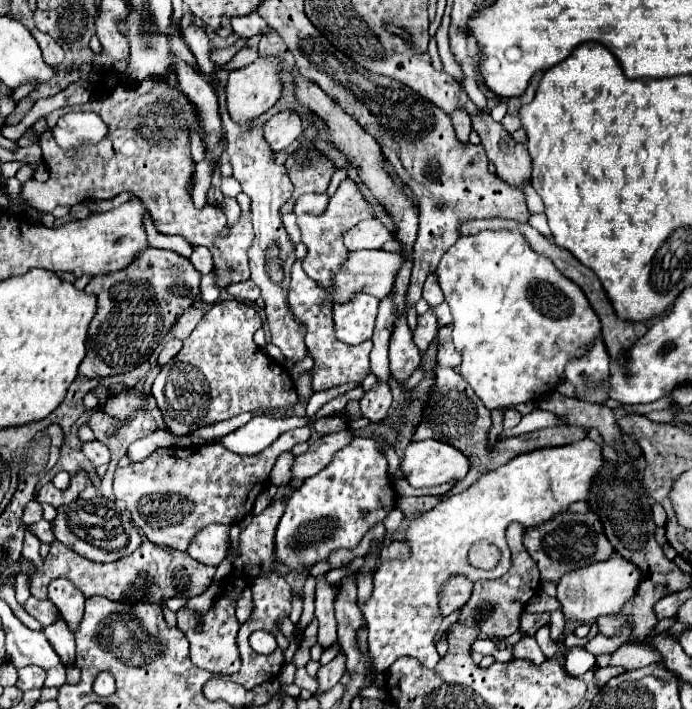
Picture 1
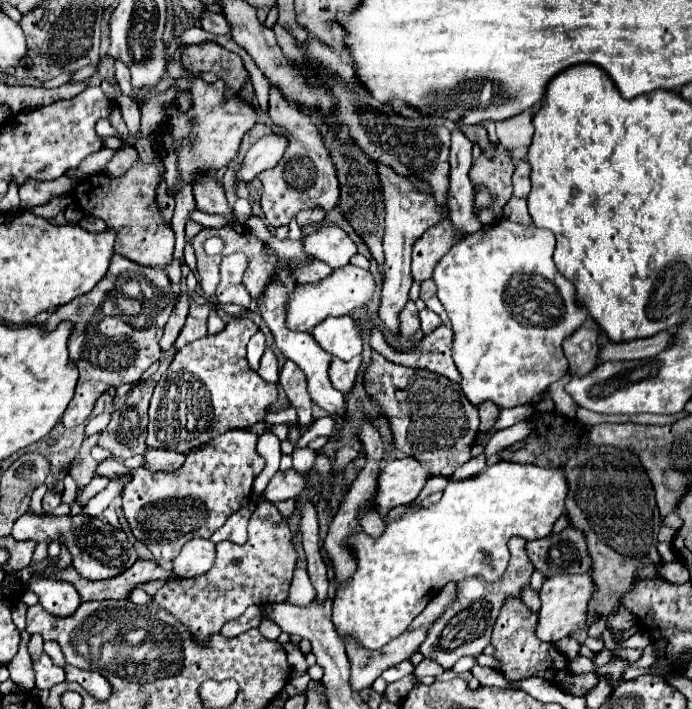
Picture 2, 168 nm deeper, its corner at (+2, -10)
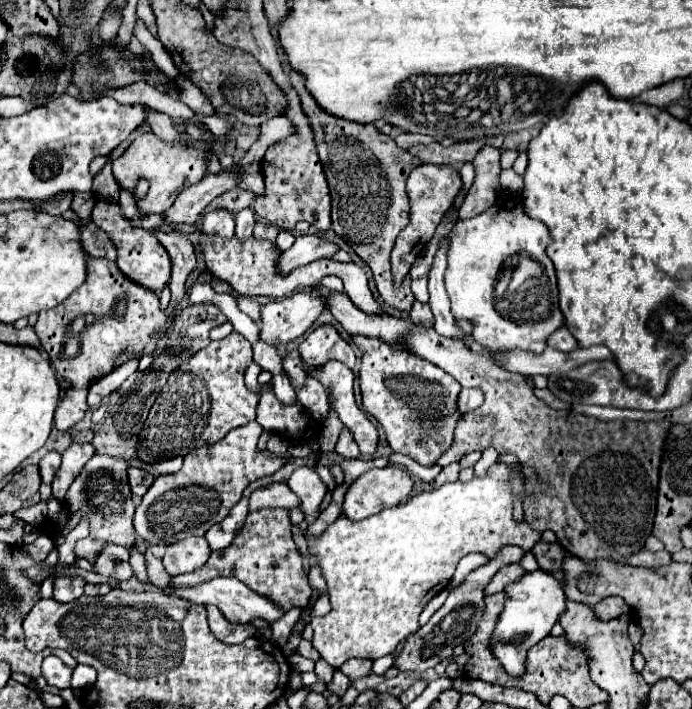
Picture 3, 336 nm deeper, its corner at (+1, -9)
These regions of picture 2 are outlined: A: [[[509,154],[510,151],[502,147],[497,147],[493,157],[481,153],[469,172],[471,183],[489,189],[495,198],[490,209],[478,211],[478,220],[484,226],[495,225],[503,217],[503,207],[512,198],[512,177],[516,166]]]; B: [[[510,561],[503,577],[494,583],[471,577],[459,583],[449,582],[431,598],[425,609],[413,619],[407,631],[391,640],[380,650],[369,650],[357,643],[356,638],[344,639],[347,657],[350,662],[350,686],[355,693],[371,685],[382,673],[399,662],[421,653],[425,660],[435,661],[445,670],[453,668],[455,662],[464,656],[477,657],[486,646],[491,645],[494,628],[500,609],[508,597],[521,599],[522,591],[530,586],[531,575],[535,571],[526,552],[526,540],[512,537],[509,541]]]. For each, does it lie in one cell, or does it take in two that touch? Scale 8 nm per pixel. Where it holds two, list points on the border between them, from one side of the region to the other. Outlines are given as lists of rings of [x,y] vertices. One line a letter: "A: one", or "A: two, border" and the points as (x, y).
A: one
B: two, border (457, 583), (457, 596), (427, 629), (426, 637), (419, 645), (418, 651)

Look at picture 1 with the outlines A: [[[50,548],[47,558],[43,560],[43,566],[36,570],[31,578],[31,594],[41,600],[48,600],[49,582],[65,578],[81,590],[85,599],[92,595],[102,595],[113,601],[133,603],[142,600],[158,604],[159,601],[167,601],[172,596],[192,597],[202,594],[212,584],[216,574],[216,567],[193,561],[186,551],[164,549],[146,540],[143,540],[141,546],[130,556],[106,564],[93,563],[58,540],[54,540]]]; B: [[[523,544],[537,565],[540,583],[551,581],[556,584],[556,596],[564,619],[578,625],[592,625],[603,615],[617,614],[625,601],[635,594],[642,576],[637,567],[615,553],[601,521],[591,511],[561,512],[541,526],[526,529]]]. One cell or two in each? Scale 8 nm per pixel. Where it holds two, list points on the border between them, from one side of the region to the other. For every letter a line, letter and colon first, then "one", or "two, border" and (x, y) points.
A: one
B: two, border (615, 554), (607, 559), (571, 569), (564, 573), (556, 584)

